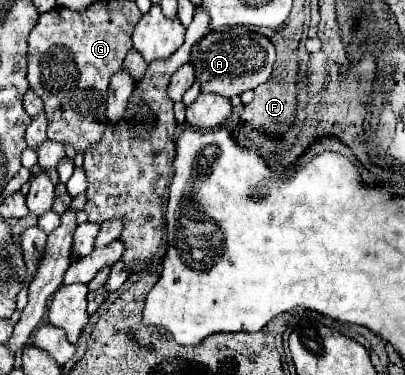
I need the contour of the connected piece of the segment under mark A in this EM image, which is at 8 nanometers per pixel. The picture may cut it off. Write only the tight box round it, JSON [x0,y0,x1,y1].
[196,26,274,98]

